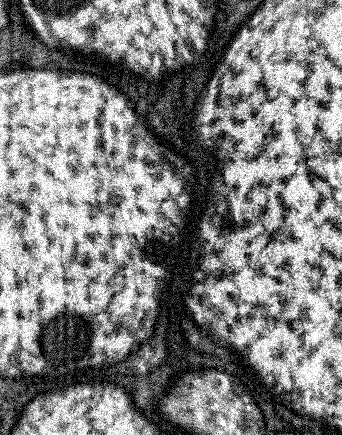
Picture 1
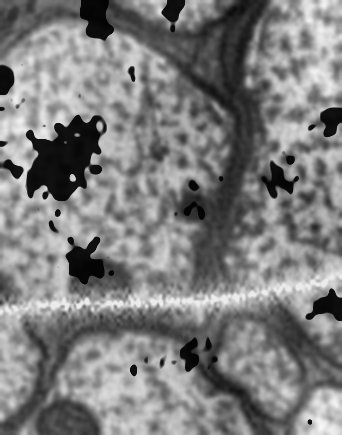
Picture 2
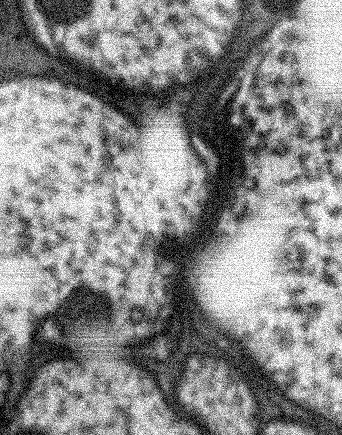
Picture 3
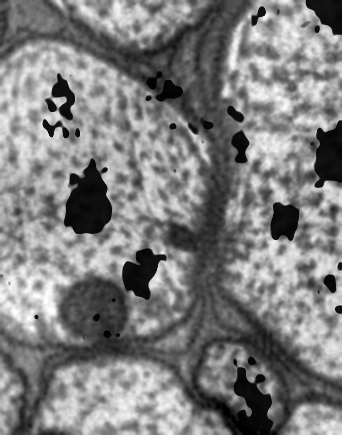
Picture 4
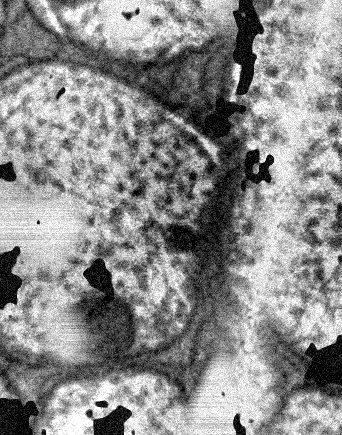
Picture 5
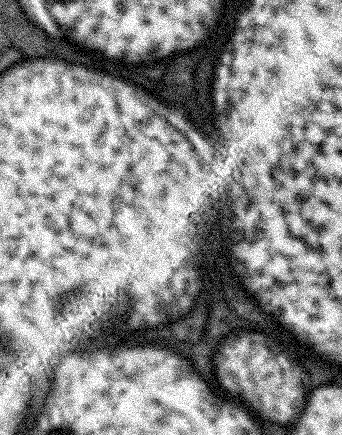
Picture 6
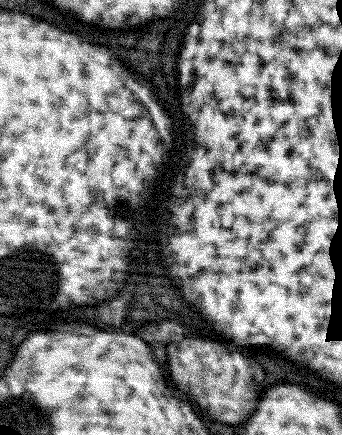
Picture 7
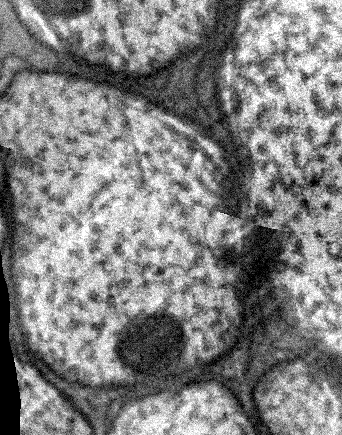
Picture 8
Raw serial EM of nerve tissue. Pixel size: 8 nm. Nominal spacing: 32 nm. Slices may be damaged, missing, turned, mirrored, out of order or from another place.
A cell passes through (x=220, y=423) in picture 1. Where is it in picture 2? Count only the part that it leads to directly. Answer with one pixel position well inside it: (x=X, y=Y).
(x=252, y=357)

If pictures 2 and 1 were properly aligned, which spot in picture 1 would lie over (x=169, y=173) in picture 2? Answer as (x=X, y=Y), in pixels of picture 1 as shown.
(x=129, y=220)

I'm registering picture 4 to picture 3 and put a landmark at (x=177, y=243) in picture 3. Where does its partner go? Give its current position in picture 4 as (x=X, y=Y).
(x=188, y=232)

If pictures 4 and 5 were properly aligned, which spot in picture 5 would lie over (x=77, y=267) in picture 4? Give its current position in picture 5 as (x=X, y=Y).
(x=84, y=286)

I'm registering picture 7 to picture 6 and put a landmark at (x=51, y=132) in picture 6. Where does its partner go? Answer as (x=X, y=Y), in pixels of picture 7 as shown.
(x=6, y=83)

